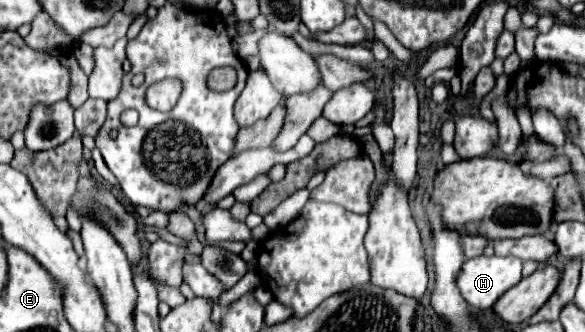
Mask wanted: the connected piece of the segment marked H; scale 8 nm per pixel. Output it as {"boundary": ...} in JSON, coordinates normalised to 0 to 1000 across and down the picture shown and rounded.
{"boundary":[[[868,768],[868,774],[814,774],[814,780],[800,780],[793,792],[793,816],[786,816],[786,883],[793,889],[793,901],[800,907],[803,925],[810,931],[841,931],[844,913],[882,852],[889,852],[892,840],[892,780]]]}

